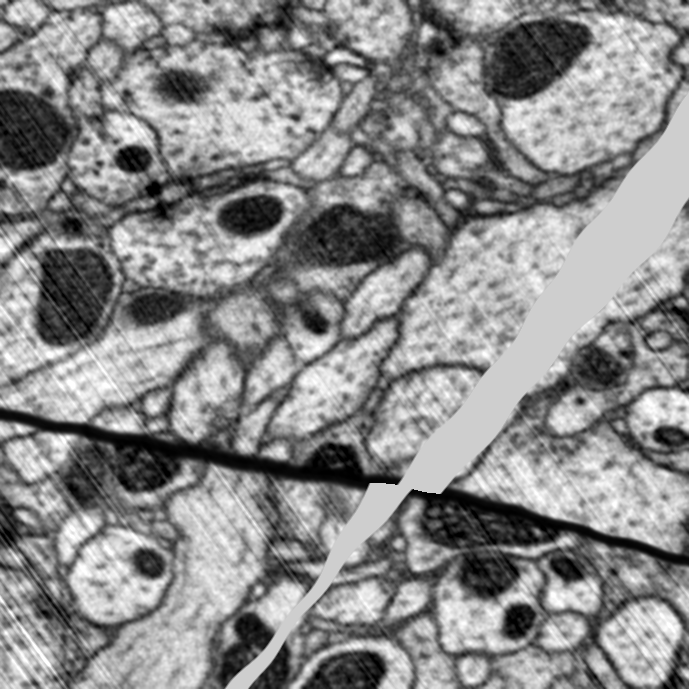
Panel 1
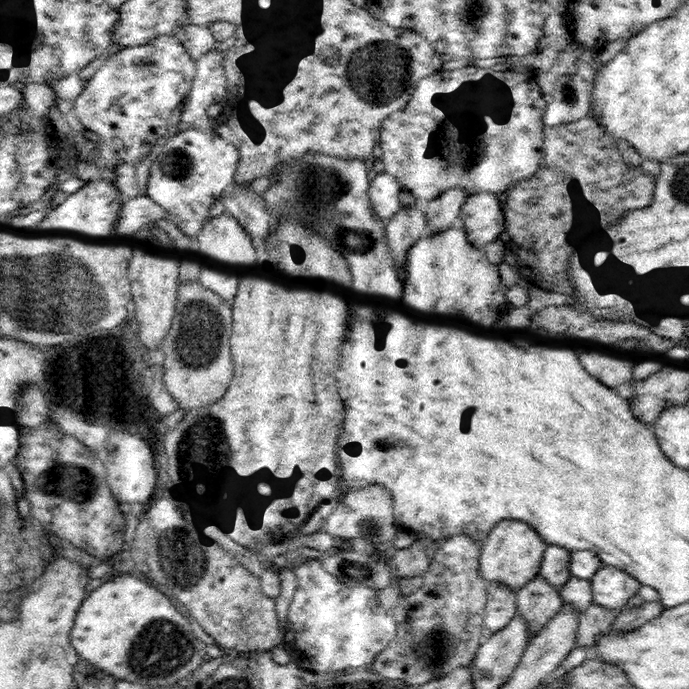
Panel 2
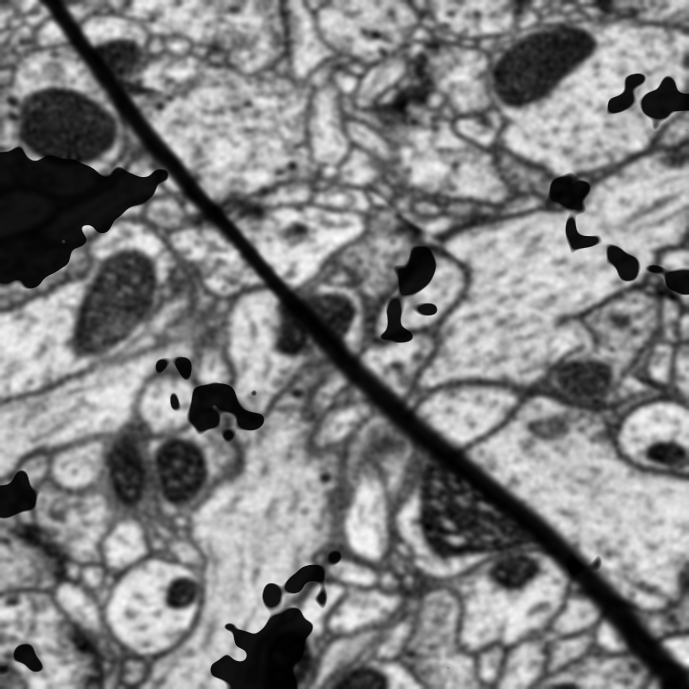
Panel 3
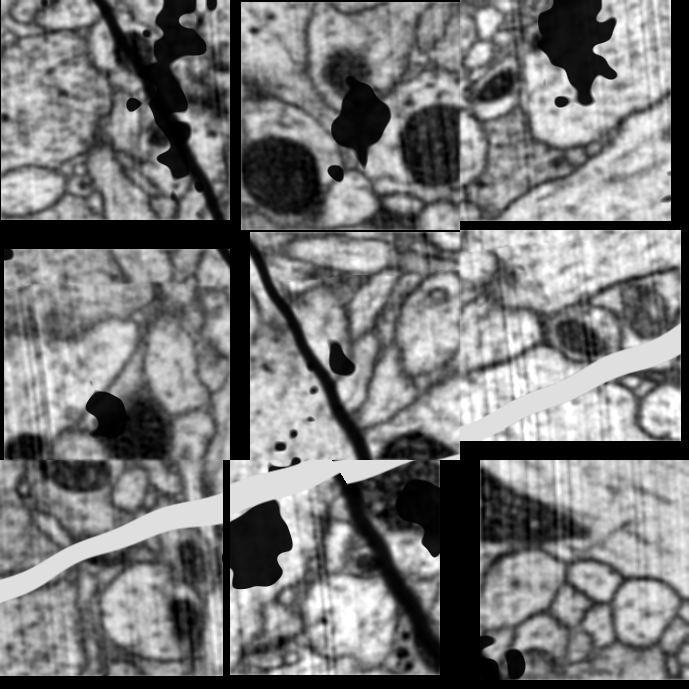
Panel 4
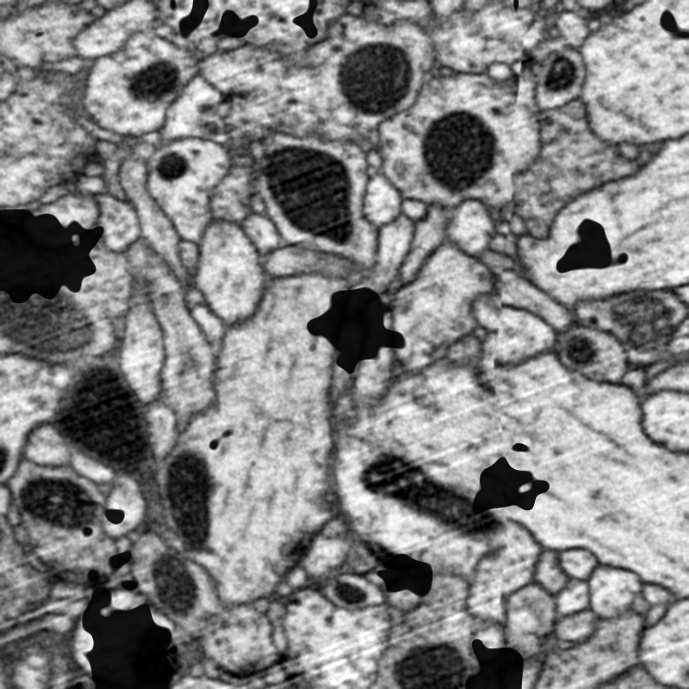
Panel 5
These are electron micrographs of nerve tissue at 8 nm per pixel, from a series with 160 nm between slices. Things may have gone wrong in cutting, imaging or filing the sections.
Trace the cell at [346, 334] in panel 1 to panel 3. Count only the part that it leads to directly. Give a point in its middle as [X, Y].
[436, 284]

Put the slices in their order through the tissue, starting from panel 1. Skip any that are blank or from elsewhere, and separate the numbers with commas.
1, 3, 4, 5, 2

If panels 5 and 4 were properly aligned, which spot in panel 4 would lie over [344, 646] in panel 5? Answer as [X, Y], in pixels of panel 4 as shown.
[366, 617]

